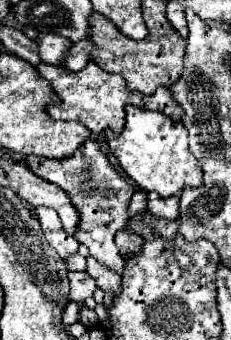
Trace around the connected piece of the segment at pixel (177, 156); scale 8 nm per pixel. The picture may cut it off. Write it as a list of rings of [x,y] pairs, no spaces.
[[[127,107],[127,123],[119,137],[107,137],[111,153],[117,157],[123,171],[143,191],[155,191],[163,199],[181,195],[187,187],[199,187],[203,183],[203,171],[199,161],[189,151],[187,129],[181,121],[173,121],[163,113],[151,113],[137,107]]]

